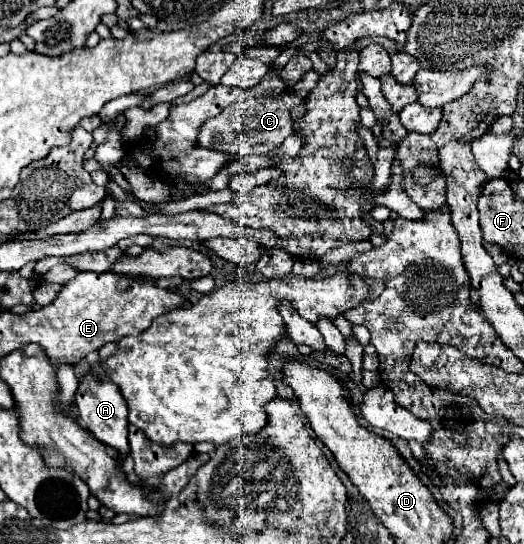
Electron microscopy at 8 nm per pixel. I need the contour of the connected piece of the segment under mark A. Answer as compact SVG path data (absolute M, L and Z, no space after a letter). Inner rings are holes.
M88 373L82 379L80 389L76 391L76 405L80 411L80 425L86 427L98 441L114 447L122 459L130 455L130 445L128 445L128 405L126 399L122 397L118 385L114 385L110 379L108 381L96 381L92 373Z

